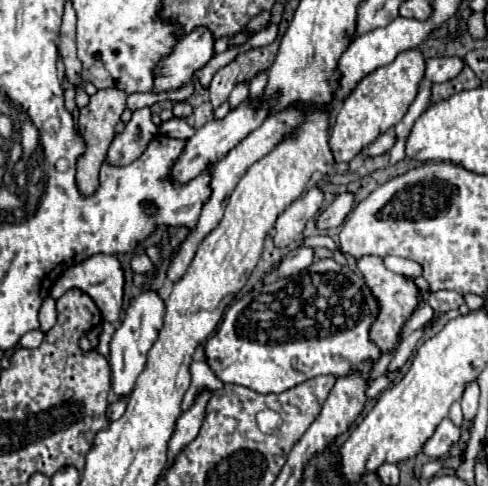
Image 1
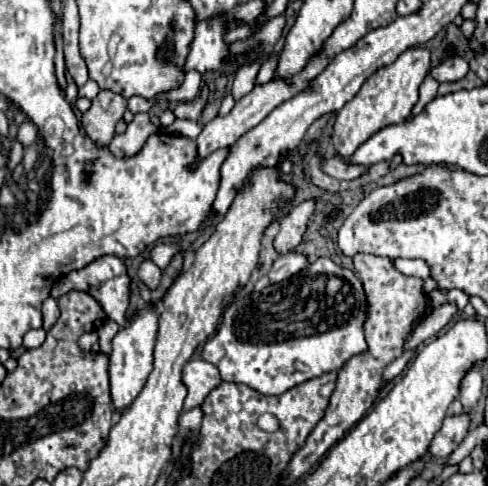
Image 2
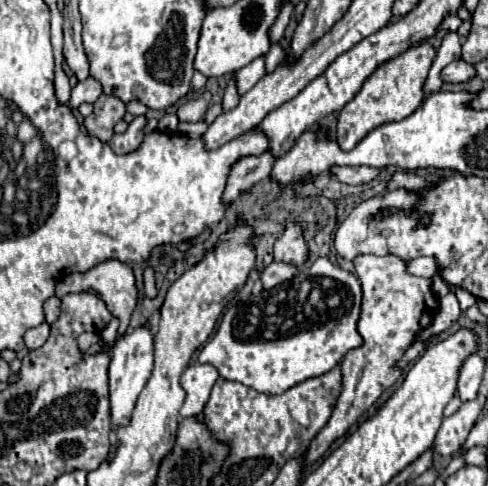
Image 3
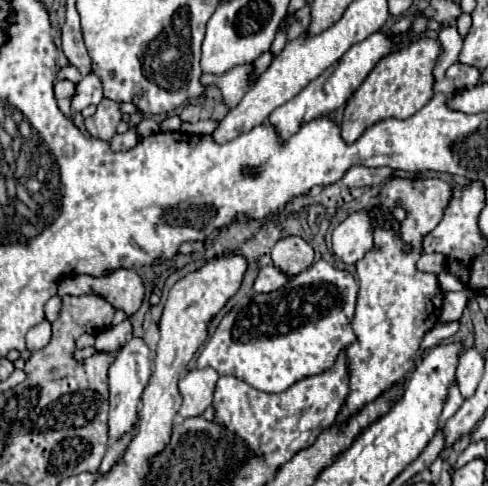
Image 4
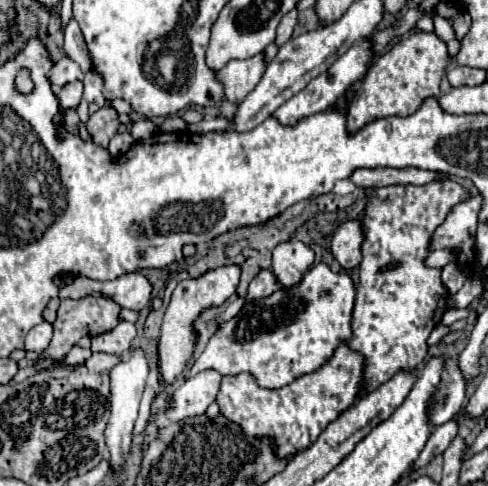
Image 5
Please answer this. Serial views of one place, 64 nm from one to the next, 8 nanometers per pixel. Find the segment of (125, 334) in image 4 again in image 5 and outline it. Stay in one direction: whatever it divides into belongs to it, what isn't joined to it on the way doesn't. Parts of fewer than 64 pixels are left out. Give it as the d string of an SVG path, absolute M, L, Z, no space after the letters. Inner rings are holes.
M118 324L114 332L106 332L106 334L100 334L98 338L92 338L92 352L124 356L132 350L134 338L136 338L134 324Z

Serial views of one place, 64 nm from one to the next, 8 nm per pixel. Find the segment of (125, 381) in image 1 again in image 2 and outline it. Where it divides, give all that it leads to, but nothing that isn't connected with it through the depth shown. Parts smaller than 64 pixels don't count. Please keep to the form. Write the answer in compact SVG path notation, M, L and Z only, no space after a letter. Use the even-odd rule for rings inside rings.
M148 306L140 318L134 318L130 326L122 328L116 338L112 340L112 354L110 354L110 394L114 402L114 410L122 412L136 400L136 396L144 388L144 380L148 378L148 372L152 372L152 360L154 360L154 340L158 332L158 314L154 306Z

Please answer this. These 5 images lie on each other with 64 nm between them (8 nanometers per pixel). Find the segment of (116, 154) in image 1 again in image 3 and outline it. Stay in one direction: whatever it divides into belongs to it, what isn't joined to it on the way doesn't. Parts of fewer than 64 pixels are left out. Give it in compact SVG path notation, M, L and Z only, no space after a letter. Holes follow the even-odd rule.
M138 116L132 120L132 124L128 126L128 130L124 134L114 134L114 138L110 140L110 148L116 152L116 154L128 154L132 150L136 150L144 138L144 128L146 124L146 118L144 116Z

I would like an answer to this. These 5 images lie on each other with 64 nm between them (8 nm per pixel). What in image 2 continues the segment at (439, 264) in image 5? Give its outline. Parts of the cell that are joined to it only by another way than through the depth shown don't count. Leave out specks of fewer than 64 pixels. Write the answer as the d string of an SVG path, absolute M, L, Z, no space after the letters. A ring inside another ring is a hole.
M394 260L394 266L404 272L406 276L418 276L422 280L430 278L430 272L428 272L428 264L424 264L424 260Z

